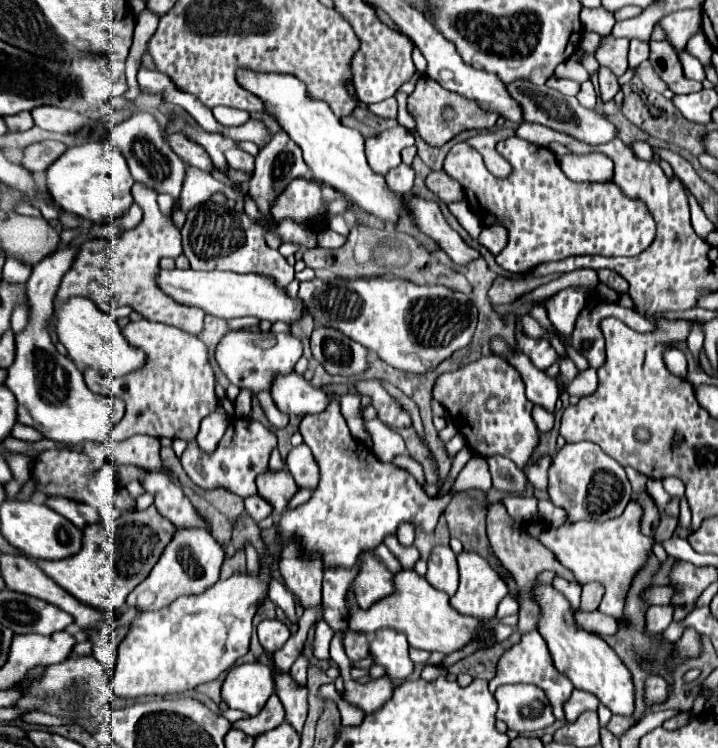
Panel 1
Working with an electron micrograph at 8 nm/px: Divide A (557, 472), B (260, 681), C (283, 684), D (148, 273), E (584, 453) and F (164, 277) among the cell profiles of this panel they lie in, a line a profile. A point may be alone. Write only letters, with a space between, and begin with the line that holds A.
A E
B
C
D
F

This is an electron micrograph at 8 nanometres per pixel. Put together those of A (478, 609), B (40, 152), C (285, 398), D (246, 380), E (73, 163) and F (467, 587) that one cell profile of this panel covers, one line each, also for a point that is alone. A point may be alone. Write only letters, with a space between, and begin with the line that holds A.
A F
B
C
D
E

